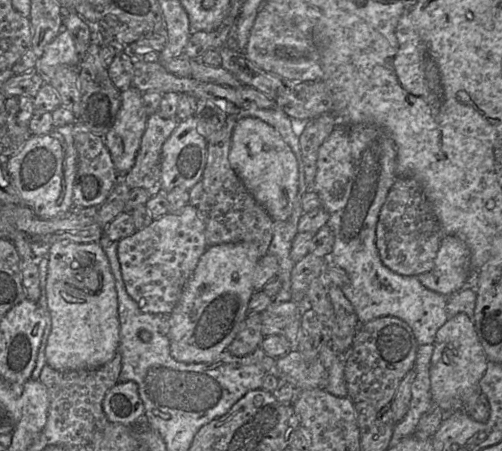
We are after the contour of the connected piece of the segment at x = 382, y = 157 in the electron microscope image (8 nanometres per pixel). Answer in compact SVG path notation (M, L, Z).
M337 125L318 150L317 171L310 190L317 193L329 214L327 226L334 235L329 261L342 268L349 281L341 290L361 324L384 316L405 321L418 345L434 344L437 331L449 319L447 297L429 290L417 276L397 274L381 261L376 247L376 225L396 173L396 146L374 125Z

